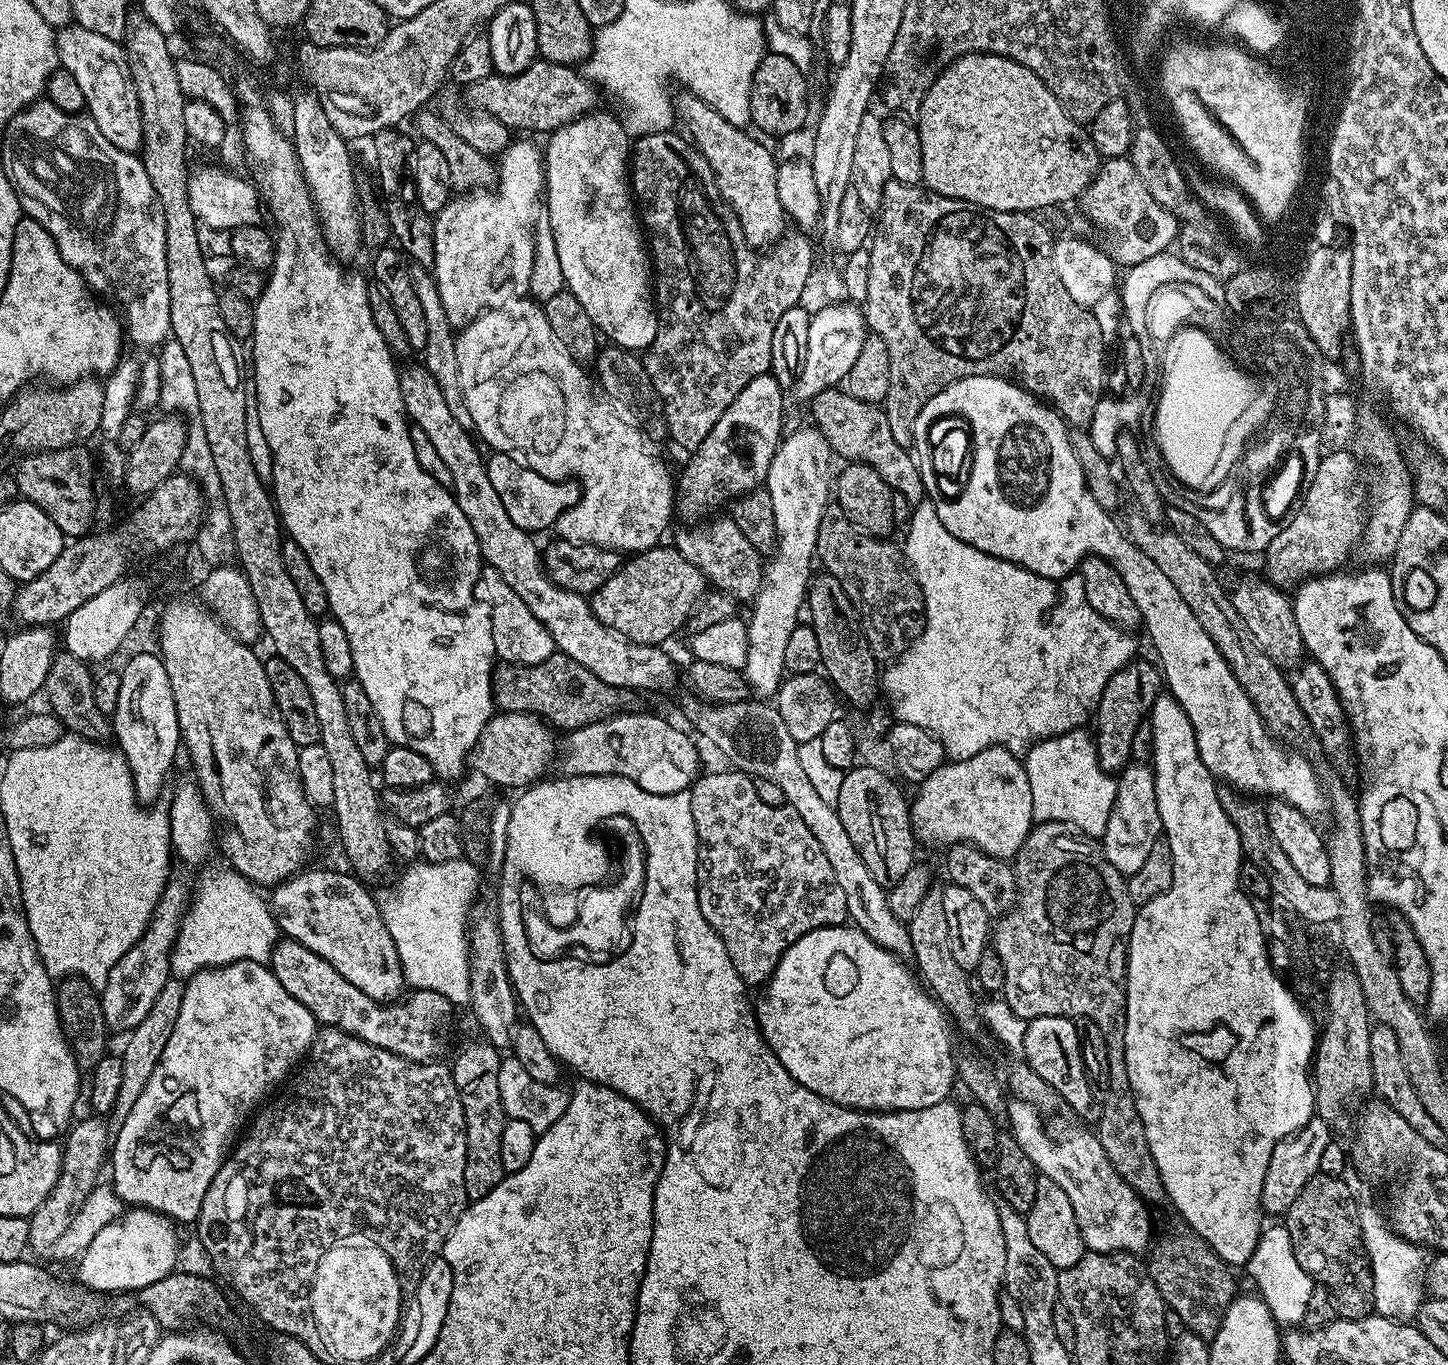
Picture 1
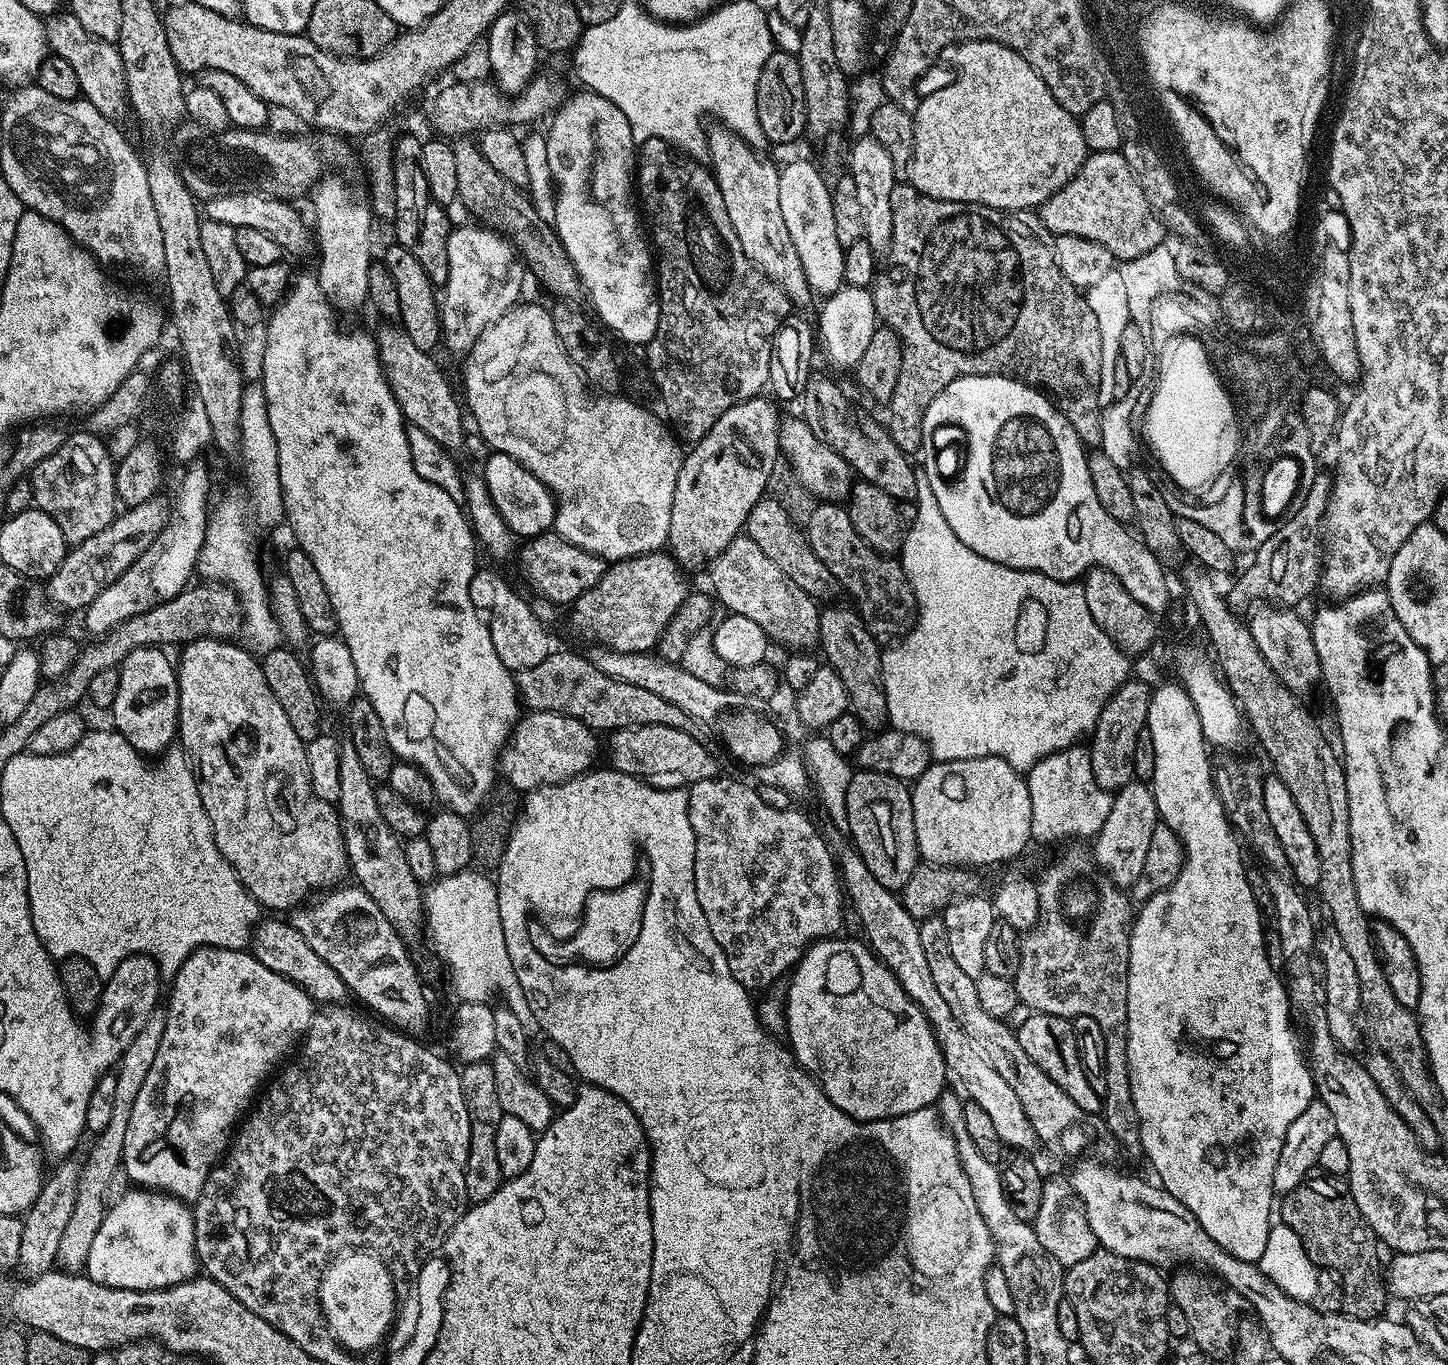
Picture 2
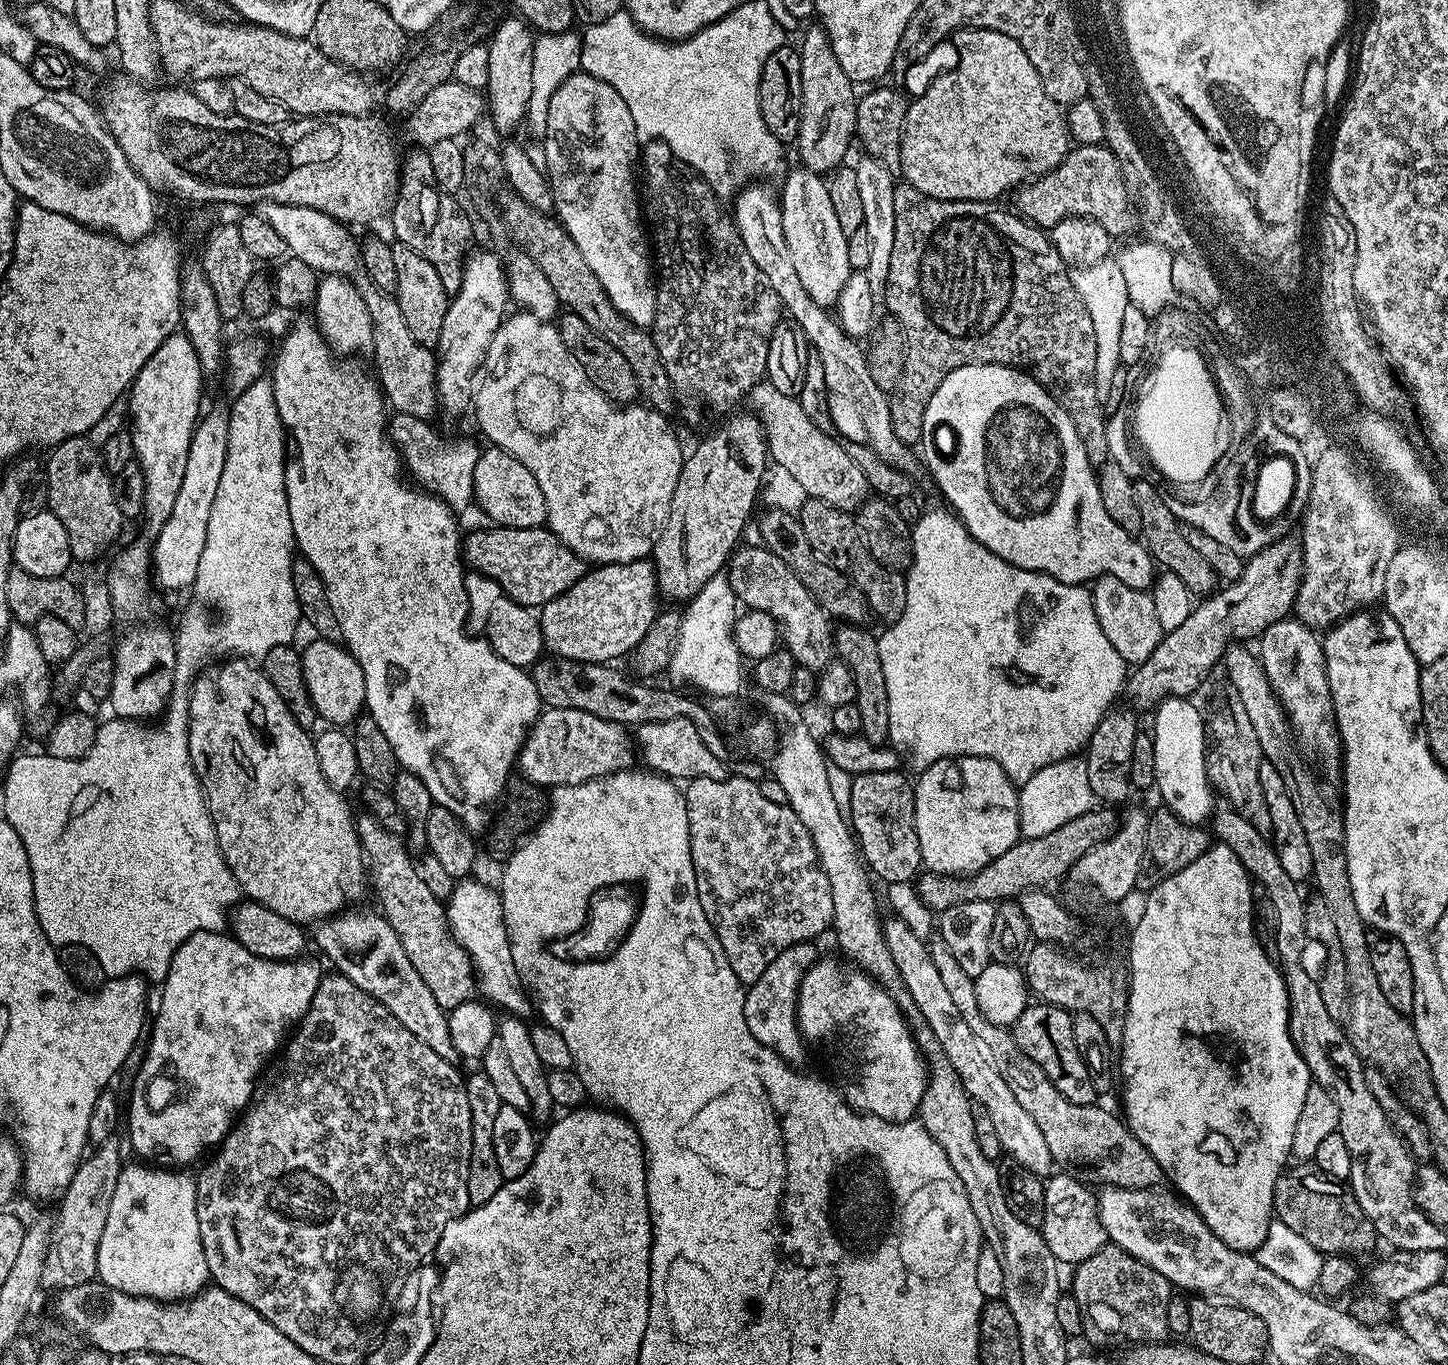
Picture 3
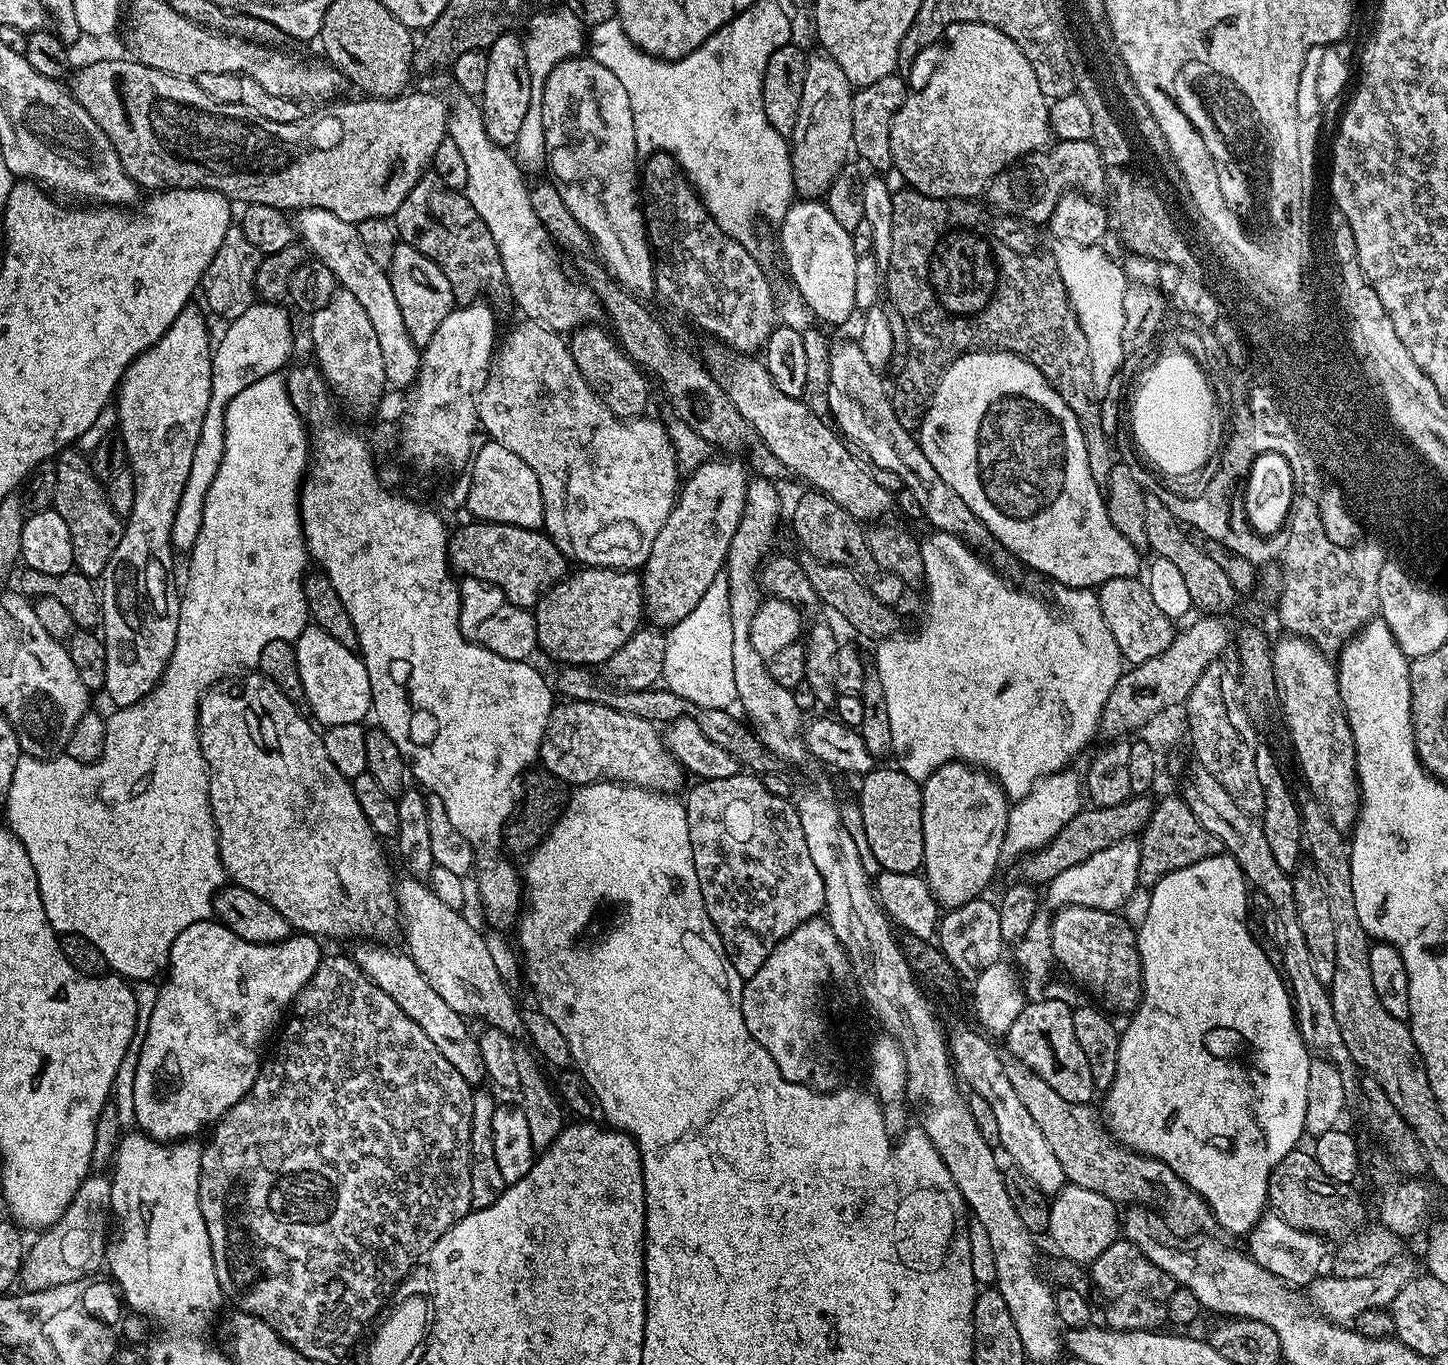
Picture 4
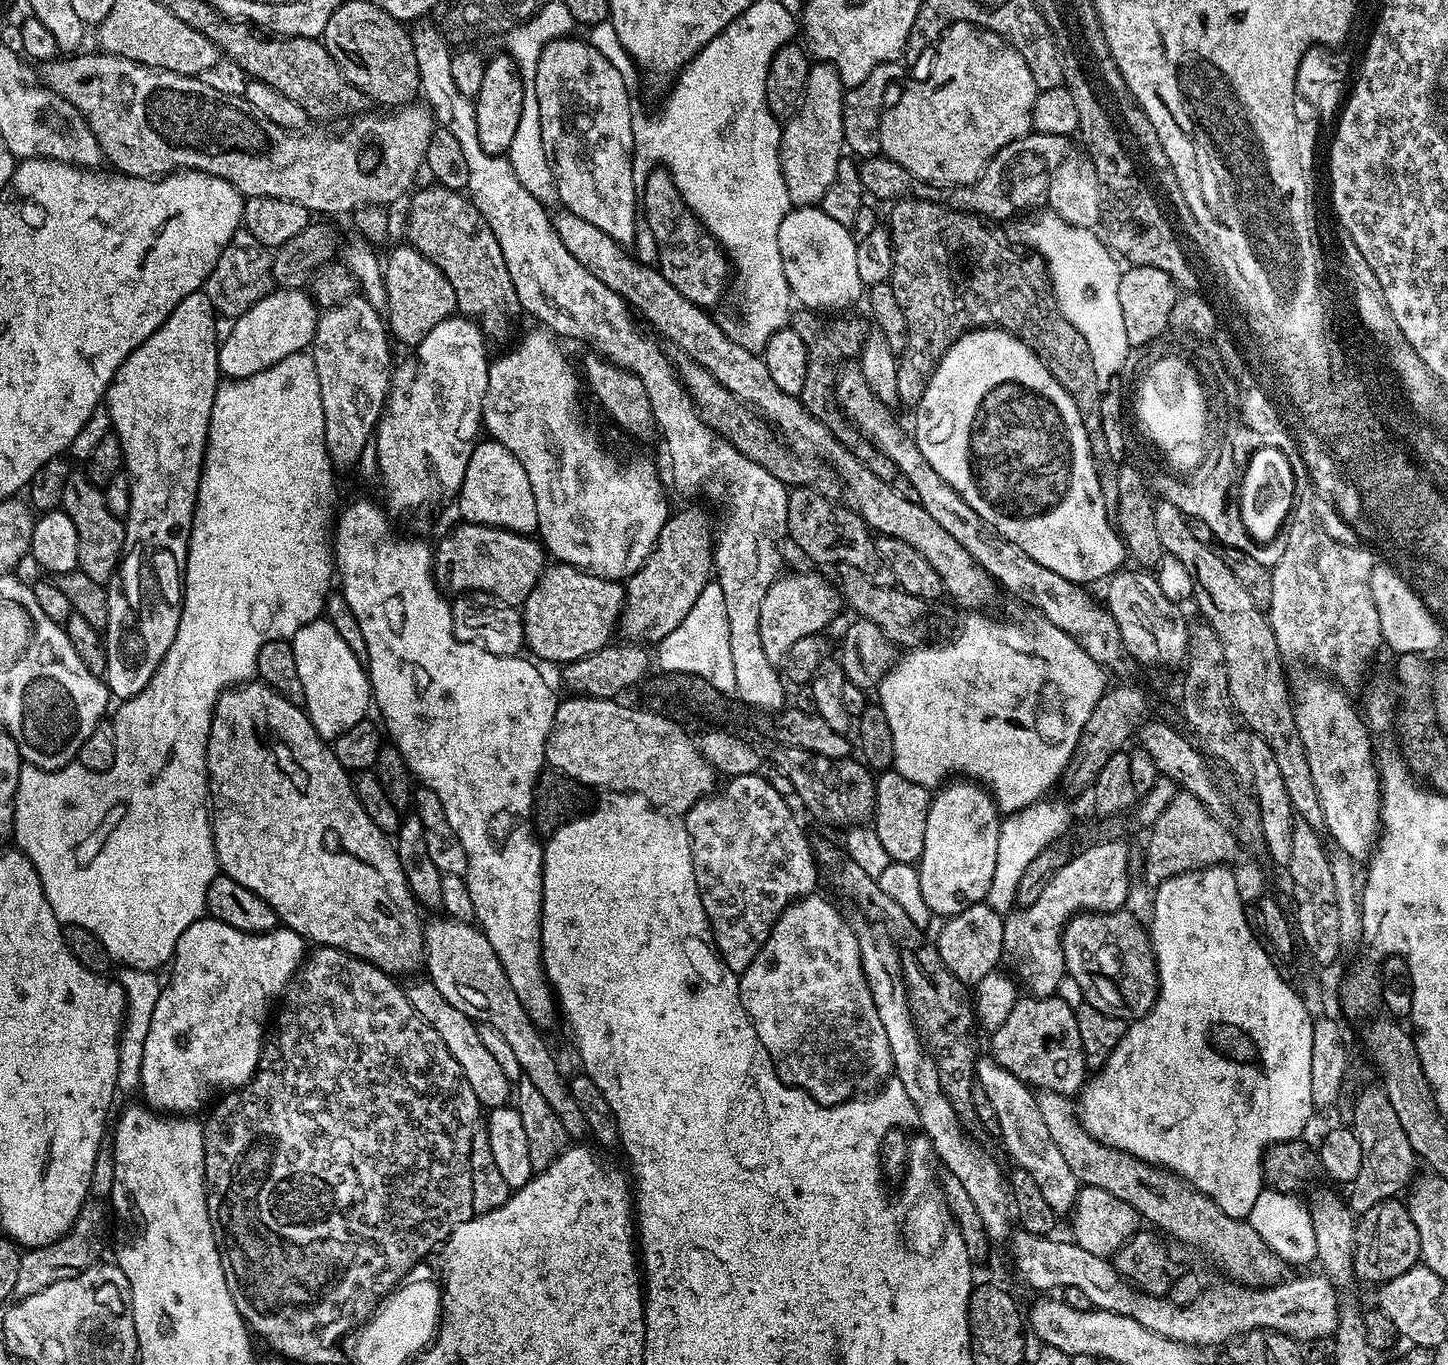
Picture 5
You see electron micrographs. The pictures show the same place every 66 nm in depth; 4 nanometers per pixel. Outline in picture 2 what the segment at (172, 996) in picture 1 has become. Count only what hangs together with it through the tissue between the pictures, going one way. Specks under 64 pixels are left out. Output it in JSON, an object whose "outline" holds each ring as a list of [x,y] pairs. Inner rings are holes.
{"outline":[[[157,1006],[150,1014],[150,1018],[146,1018],[142,1030],[134,1034],[134,1042],[126,1046],[126,1050],[115,1065],[114,1111],[106,1130],[102,1130],[93,1139],[96,1141],[93,1142],[88,1157],[82,1160],[77,1184],[77,1204],[59,1243],[56,1264],[63,1271],[76,1274],[88,1263],[90,1246],[94,1243],[94,1236],[98,1234],[98,1226],[102,1226],[102,1218],[106,1211],[104,1191],[111,1186],[112,1175],[118,1172],[124,1159],[126,1126],[130,1126],[130,1110],[134,1106],[134,1101],[138,1099],[138,1090],[142,1090],[142,1082],[146,1082],[146,1074],[150,1074],[150,1066],[154,1066],[154,1057],[158,1054],[159,1043],[162,1042],[162,1030],[166,1030],[166,1011],[163,1007]]]}

